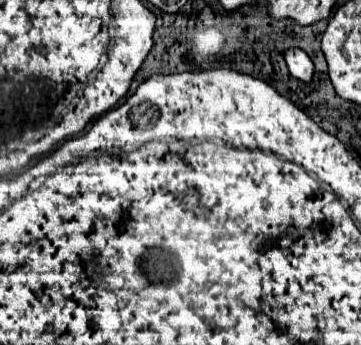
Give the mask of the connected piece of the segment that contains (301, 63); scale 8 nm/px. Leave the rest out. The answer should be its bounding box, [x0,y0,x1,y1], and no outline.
[285,48,315,82]

